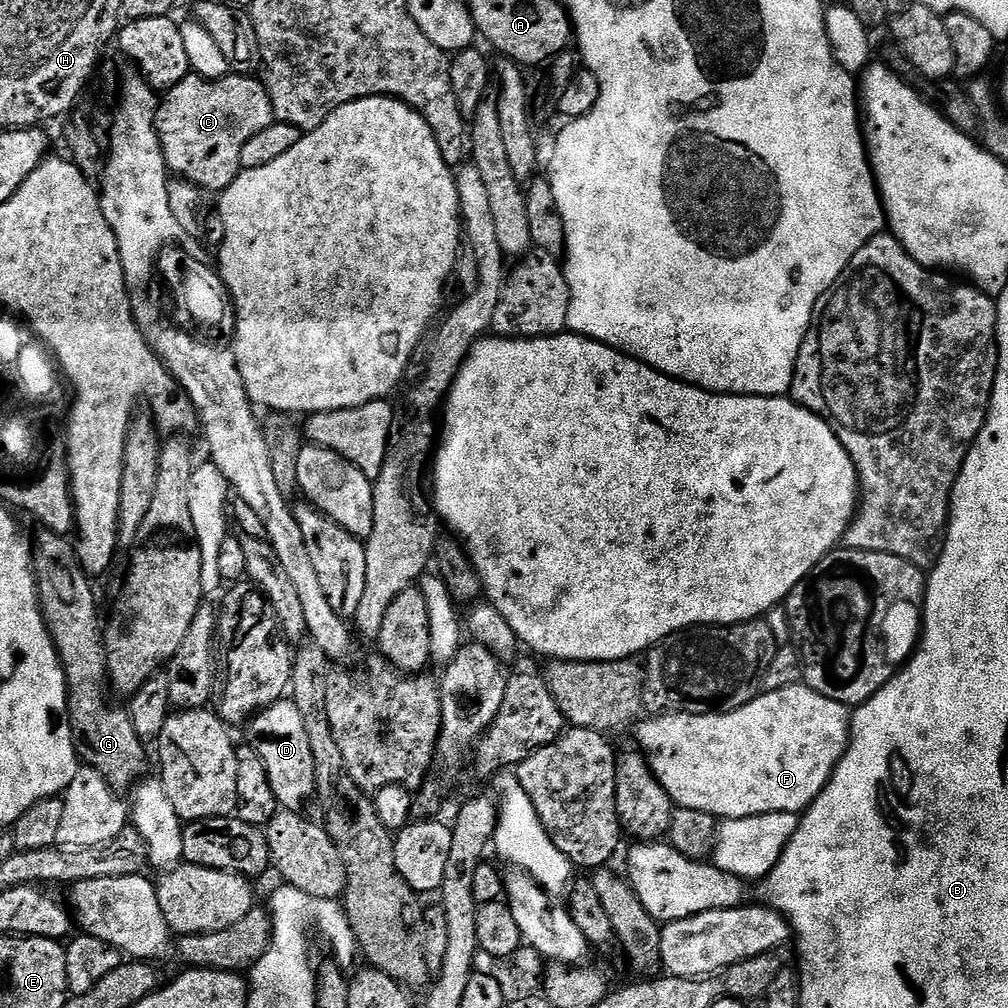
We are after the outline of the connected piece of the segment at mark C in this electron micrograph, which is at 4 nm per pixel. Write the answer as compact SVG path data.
M190 74L185 80L178 82L178 86L169 88L167 92L163 93L162 99L156 105L155 117L156 133L160 139L160 153L164 155L169 173L175 174L192 185L196 185L200 190L209 188L213 194L219 194L232 185L234 178L242 171L240 166L240 151L242 150L242 146L246 146L246 142L250 142L250 138L254 138L254 134L258 134L258 130L266 130L266 126L270 126L274 122L272 103L268 98L268 91L264 89L263 83L256 76L238 76L235 74L226 75L221 80L203 80L198 75Z

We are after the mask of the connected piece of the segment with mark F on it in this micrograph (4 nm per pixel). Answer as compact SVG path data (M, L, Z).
M801 682L773 692L760 692L749 704L743 704L733 712L716 712L713 716L695 716L689 712L673 712L671 714L656 714L648 720L636 732L636 740L639 751L643 752L653 775L670 794L673 805L689 808L690 810L702 810L706 814L724 820L737 820L738 818L750 818L762 814L774 814L775 812L803 813L822 794L822 790L828 784L832 771L838 766L838 762L844 757L848 749L848 738L850 735L850 712L847 707L822 694L818 694L813 688Z

